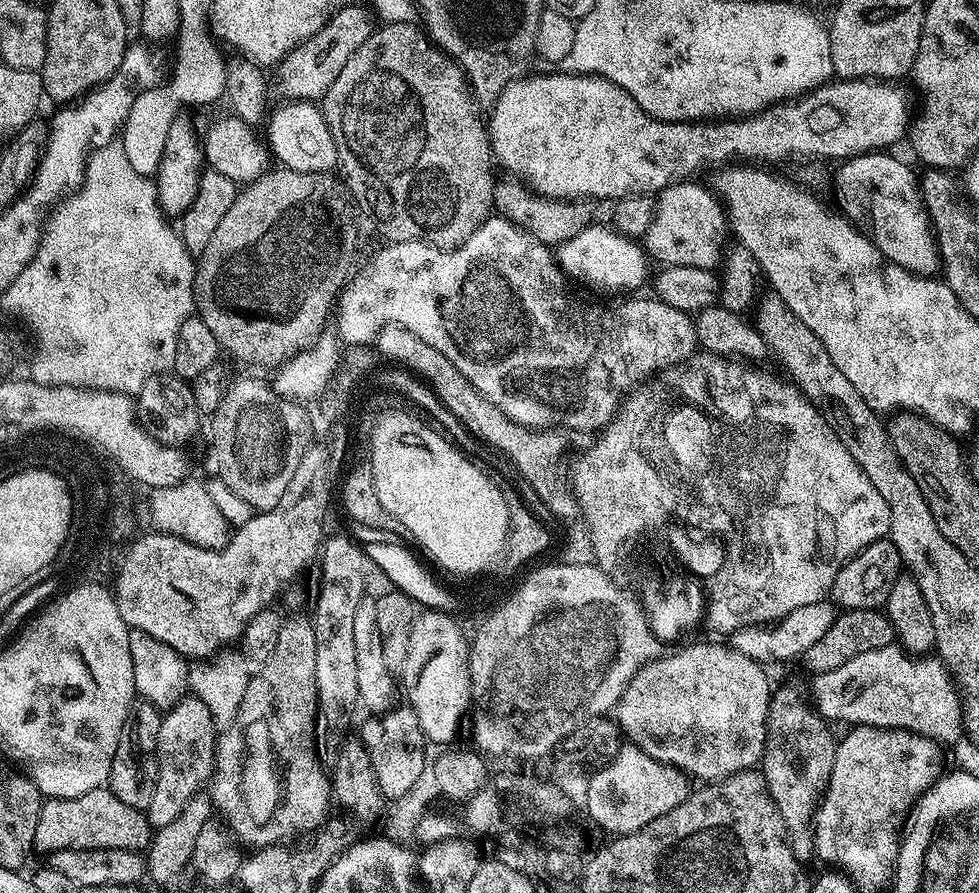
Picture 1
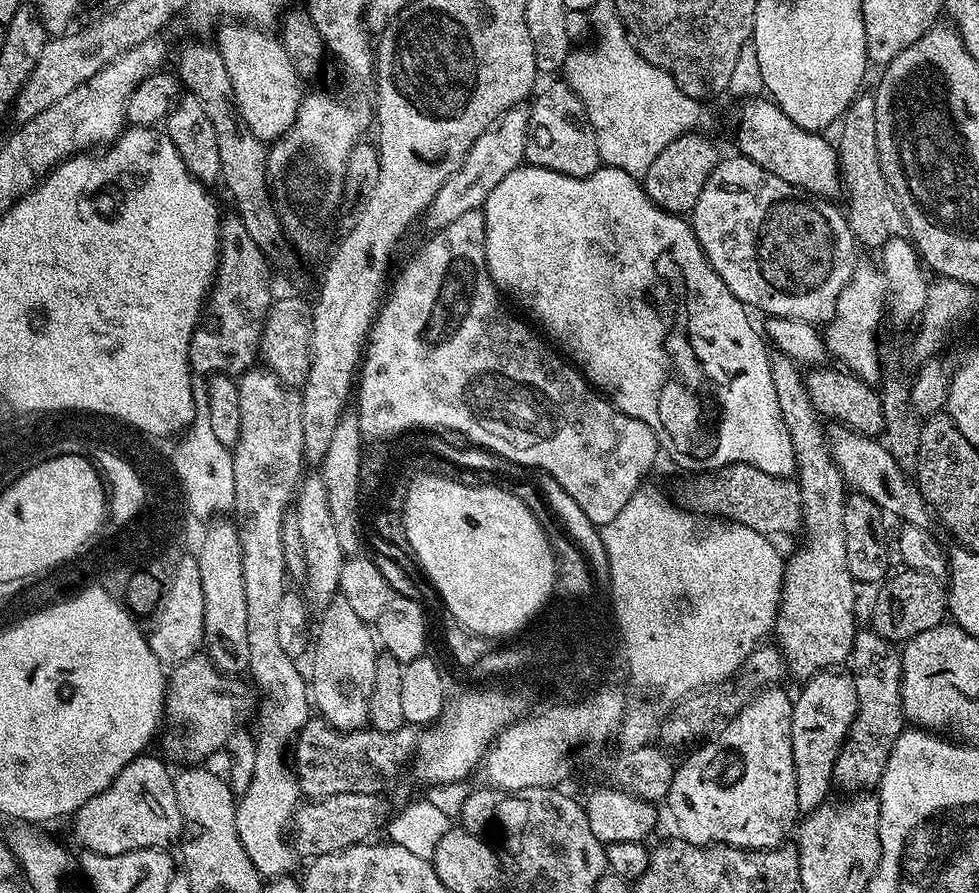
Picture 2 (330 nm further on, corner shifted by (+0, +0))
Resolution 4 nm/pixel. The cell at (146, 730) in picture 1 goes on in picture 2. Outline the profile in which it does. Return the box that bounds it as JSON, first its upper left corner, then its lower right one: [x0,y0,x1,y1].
[162,654,253,762]

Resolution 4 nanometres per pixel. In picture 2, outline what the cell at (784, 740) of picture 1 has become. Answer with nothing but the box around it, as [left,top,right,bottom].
[769,351,858,682]

